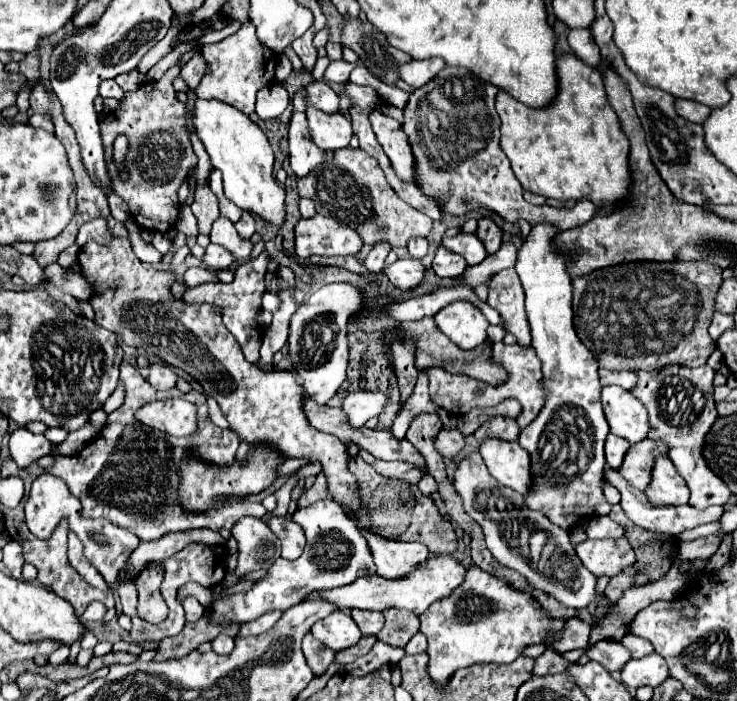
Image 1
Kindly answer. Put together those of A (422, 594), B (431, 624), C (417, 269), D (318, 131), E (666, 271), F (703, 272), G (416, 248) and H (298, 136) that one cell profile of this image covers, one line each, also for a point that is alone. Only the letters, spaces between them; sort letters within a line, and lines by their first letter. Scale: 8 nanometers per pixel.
A
B
C
D
E F
G
H

